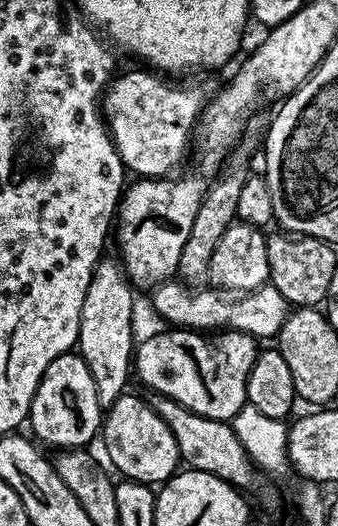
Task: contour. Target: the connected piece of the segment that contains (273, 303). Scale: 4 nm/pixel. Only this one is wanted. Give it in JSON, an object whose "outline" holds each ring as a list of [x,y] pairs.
{"outline":[[[181,281],[159,283],[153,288],[154,307],[167,319],[167,324],[178,329],[189,329],[199,333],[214,333],[219,329],[243,331],[255,340],[273,340],[284,325],[288,314],[286,299],[273,285],[258,287],[255,291],[238,293],[231,297],[217,289],[191,290]]]}

